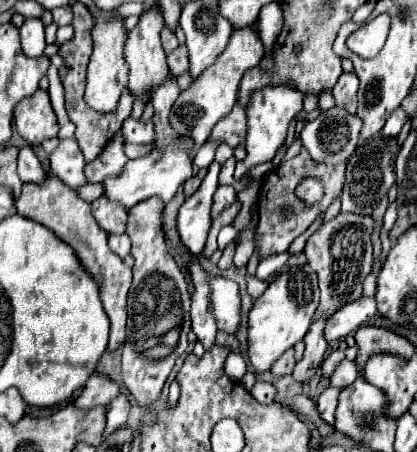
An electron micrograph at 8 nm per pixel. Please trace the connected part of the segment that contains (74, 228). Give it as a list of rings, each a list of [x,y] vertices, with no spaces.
[[[46,171],[46,179],[42,183],[24,183],[22,193],[16,199],[16,211],[22,217],[28,217],[44,227],[48,227],[56,237],[68,243],[80,263],[88,269],[88,273],[98,281],[102,289],[102,303],[104,311],[110,319],[110,341],[108,349],[116,349],[124,341],[124,327],[126,327],[126,299],[128,289],[132,285],[132,271],[122,263],[122,259],[110,251],[106,243],[106,231],[96,223],[94,215],[90,213],[90,203],[86,203],[74,189],[70,189],[64,181],[54,177]]]

